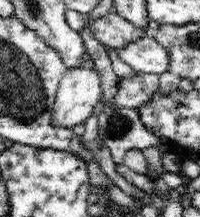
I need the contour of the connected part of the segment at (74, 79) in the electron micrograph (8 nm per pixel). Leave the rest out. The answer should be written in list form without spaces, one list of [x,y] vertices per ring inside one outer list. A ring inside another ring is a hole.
[[[73,67],[66,69],[56,92],[51,123],[56,128],[73,129],[91,116],[100,99],[101,87],[97,69]]]

